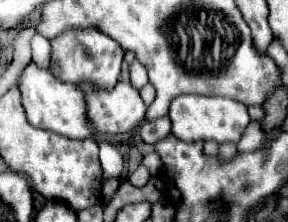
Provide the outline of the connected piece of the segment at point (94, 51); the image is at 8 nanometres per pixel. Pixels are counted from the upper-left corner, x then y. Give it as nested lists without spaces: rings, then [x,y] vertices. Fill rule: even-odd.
[[[97,27],[89,29],[65,29],[65,33],[51,39],[51,71],[57,79],[65,83],[89,83],[101,89],[113,89],[119,81],[123,63],[123,49],[109,35],[101,33]]]

